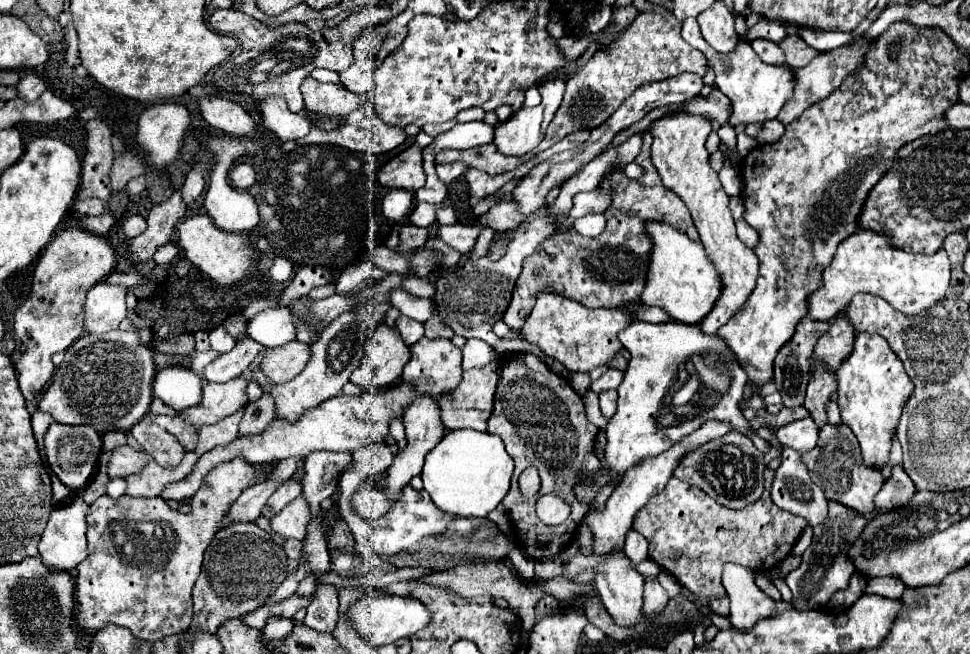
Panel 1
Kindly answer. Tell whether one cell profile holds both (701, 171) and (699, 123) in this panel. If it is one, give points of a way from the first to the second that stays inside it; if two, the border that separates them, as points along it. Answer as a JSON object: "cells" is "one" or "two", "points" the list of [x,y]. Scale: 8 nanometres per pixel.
{"cells":"one","points":[[695,163],[696,151]]}

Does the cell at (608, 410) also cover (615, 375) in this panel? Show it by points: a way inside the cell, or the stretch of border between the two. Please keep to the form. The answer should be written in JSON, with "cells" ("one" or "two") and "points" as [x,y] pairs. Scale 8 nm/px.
{"cells":"two","points":[[596,396],[605,391],[617,389]]}

